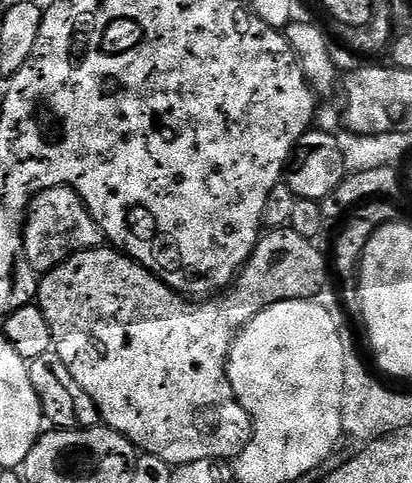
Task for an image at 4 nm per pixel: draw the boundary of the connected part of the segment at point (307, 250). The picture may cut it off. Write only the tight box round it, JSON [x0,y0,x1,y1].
[36,228,327,467]

